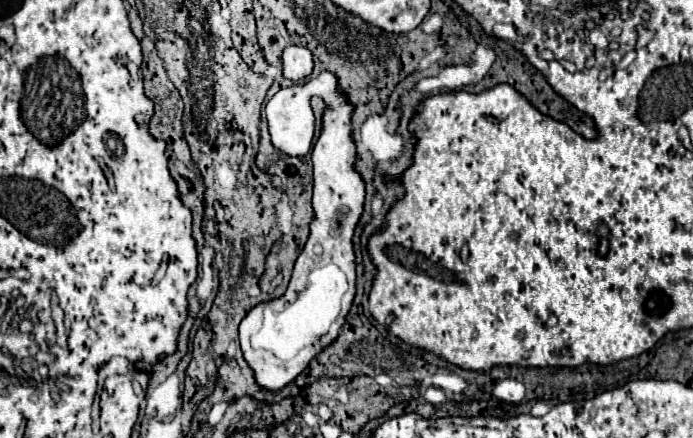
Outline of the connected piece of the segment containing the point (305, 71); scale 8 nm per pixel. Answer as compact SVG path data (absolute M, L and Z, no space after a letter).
M290 46L282 54L284 62L284 78L302 82L306 80L314 70L314 56L306 46Z

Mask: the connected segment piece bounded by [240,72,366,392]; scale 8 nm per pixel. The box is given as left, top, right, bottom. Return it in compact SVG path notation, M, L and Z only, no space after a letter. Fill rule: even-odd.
M322 72L320 76L306 80L306 90L310 90L310 96L320 96L326 104L324 112L324 128L318 136L316 146L312 148L312 162L314 162L314 220L310 224L310 238L302 250L302 254L296 260L294 274L290 278L288 290L284 296L262 302L254 306L244 320L240 322L240 346L244 352L244 358L248 366L254 372L256 384L262 390L280 392L290 382L294 382L310 364L312 358L316 358L324 348L336 342L340 328L346 324L346 314L352 308L354 296L356 296L356 256L354 256L354 230L362 218L364 202L366 202L366 182L362 174L356 170L356 144L352 136L352 114L354 104L348 100L348 94L338 86L338 76L332 72ZM336 268L340 274L332 274Z

